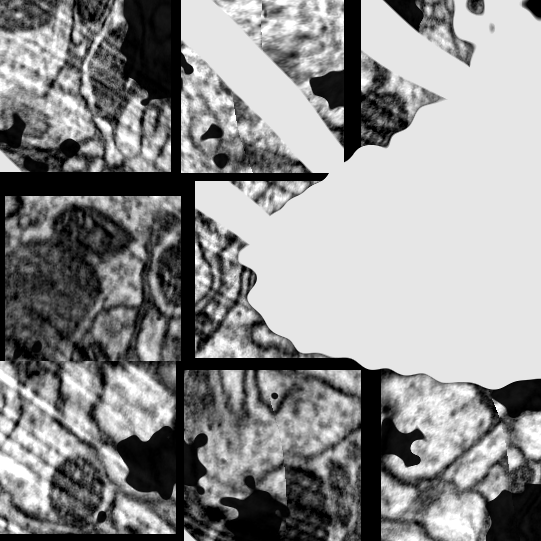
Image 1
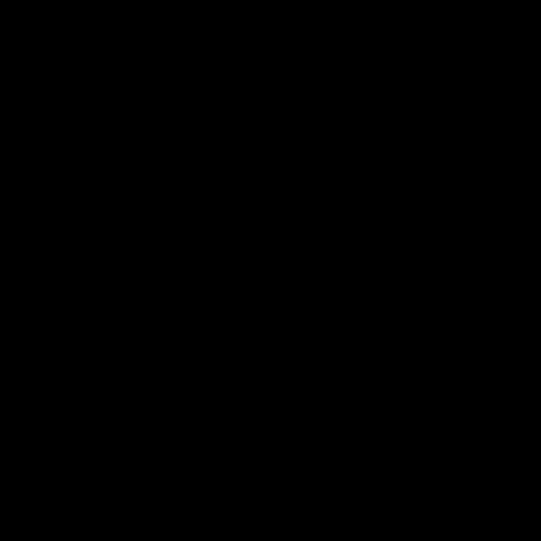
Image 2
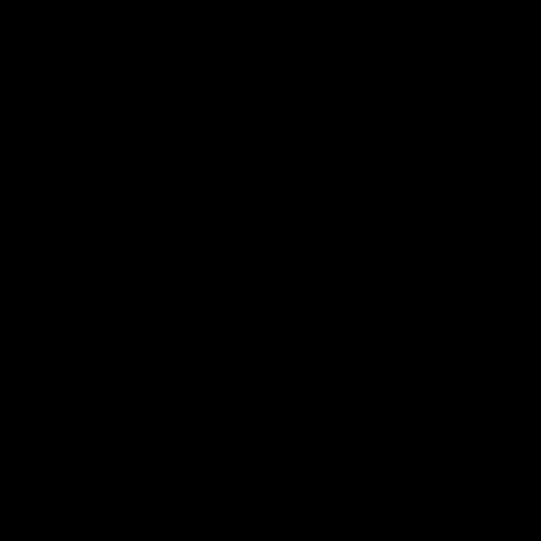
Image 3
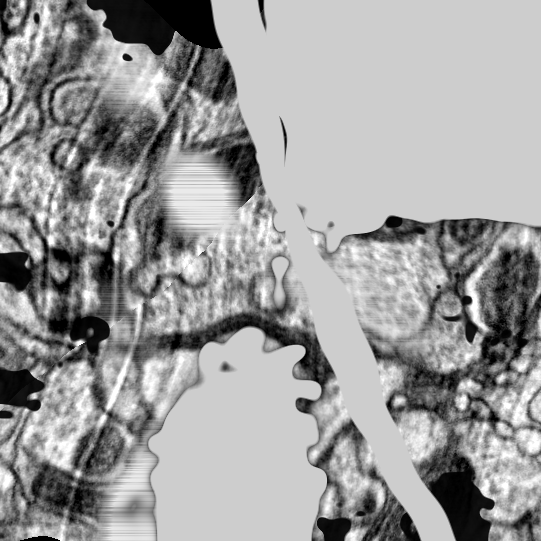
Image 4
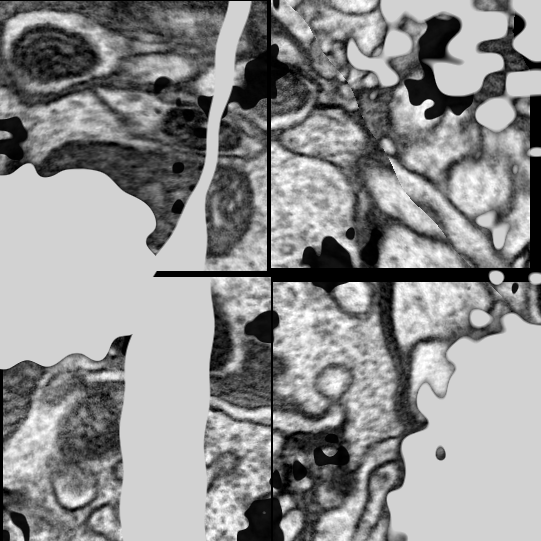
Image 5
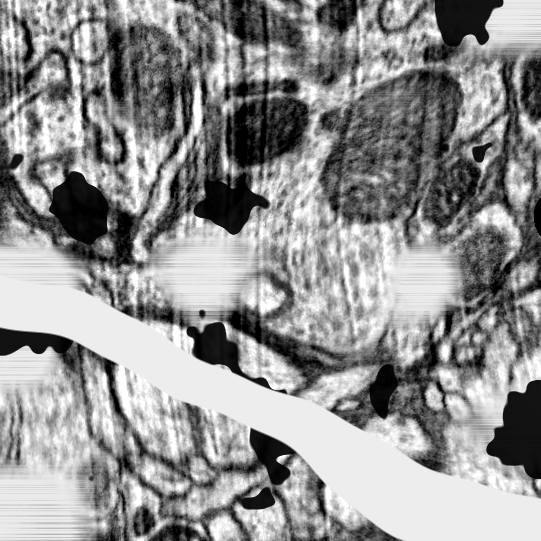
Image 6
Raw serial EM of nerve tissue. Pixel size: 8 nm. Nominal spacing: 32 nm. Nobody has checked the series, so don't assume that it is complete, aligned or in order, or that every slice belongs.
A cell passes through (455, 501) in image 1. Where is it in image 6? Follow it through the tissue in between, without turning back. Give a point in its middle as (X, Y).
(265, 519)

